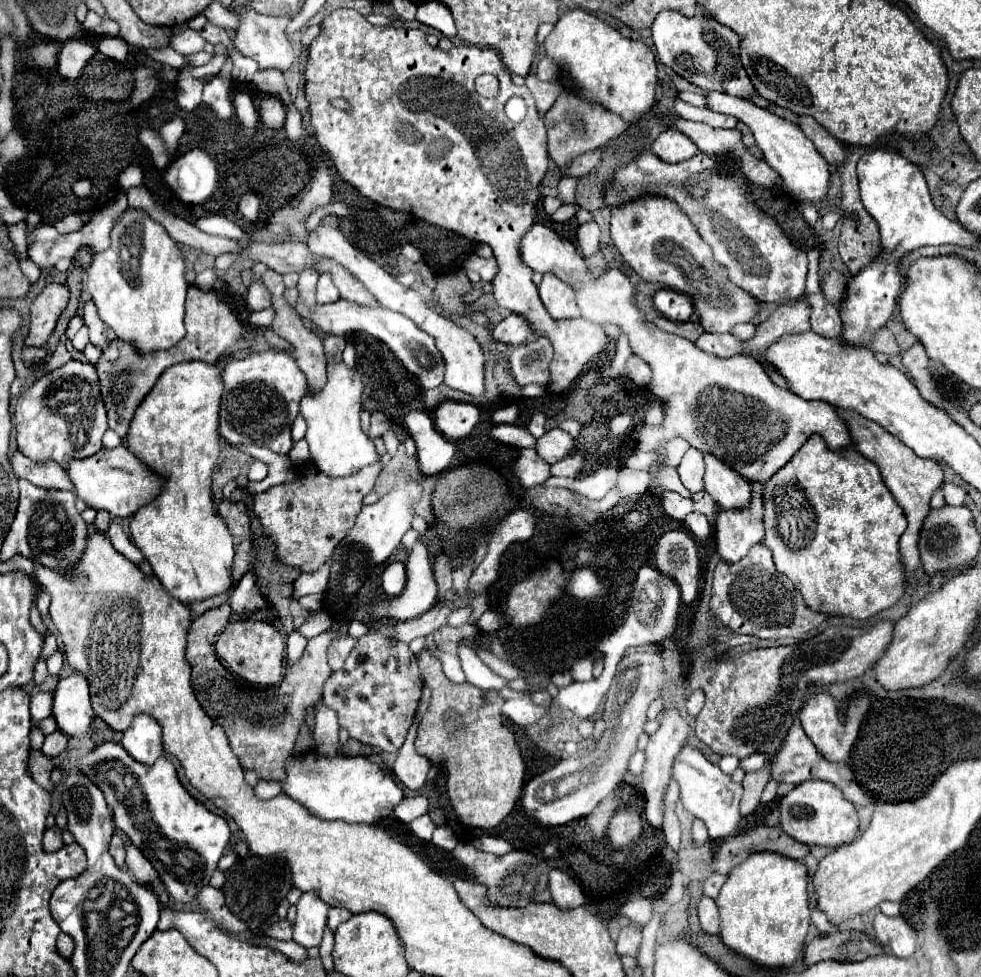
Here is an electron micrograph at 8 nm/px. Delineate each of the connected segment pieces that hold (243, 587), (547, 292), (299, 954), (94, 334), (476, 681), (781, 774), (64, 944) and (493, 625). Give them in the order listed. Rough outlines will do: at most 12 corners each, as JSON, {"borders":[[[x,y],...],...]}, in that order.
{"borders":[[[250,571],[234,587],[230,605],[238,613],[268,611]],[[546,273],[538,291],[552,319],[580,317],[576,291]],[[268,939],[268,945],[294,961],[308,957],[294,941]],[[86,301],[84,323],[90,343],[100,349],[116,339],[116,333],[100,319],[96,305]],[[464,643],[458,655],[466,681],[480,689],[530,691],[526,681],[506,681],[498,677]],[[796,715],[772,779],[800,785],[822,779],[854,805],[879,801],[864,793],[848,765],[816,751]],[[66,933],[58,935],[58,953],[70,959],[74,941]],[[486,611],[478,627],[486,633],[498,629],[502,619],[496,611]]]}

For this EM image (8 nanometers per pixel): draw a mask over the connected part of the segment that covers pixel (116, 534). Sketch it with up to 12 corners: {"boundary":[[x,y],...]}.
{"boundary":[[110,523],[106,537],[118,553],[134,565],[144,561],[118,523]]}

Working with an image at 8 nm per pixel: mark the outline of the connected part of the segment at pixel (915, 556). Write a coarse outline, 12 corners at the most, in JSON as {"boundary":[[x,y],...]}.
{"boundary":[[834,407],[852,447],[878,465],[906,513],[900,559],[910,577],[922,563],[920,527],[942,485],[936,461],[856,411]]}

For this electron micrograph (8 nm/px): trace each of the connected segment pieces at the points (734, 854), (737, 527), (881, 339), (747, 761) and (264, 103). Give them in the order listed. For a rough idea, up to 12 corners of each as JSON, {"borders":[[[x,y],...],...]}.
{"borders":[[[756,825],[724,841],[712,871],[728,875],[756,851],[802,861],[810,847],[782,827]],[[762,489],[748,511],[720,511],[716,553],[728,565],[764,539]],[[880,327],[872,335],[870,349],[894,355],[900,353],[894,335]],[[754,753],[740,761],[746,772],[761,769],[766,762],[762,753]],[[274,95],[261,99],[260,119],[266,127],[284,125],[284,103]]]}

